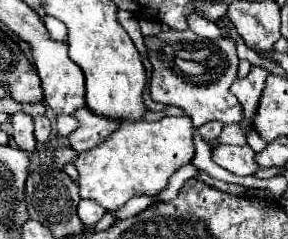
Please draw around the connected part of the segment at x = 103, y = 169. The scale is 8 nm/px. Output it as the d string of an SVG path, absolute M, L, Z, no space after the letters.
M188 116L122 124L106 142L78 154L74 166L80 172L80 196L96 200L106 210L118 210L134 196L156 196L180 166L192 162L196 154L192 130L194 126Z

